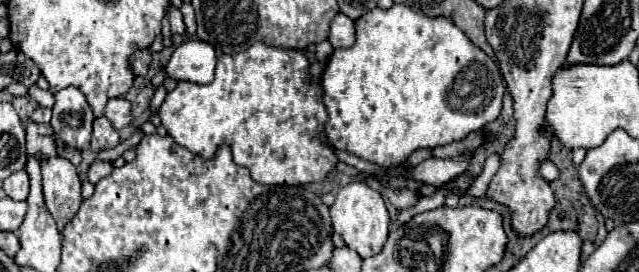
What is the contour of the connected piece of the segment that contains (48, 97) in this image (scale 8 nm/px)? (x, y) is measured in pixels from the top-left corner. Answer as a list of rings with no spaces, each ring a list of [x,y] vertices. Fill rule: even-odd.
[[[36,84],[28,90],[28,94],[30,94],[30,98],[34,98],[44,108],[52,108],[54,106],[54,94],[48,92],[48,90],[40,90]]]

